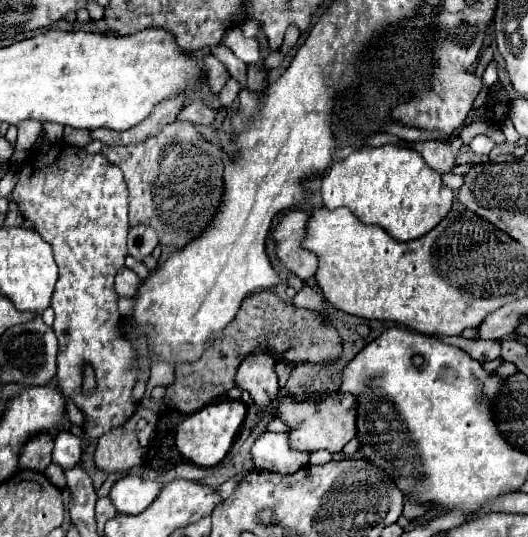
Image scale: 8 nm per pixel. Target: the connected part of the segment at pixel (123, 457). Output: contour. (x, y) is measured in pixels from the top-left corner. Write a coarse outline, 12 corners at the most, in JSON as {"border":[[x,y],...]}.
{"border":[[114,428],[98,440],[108,474],[142,464],[138,432]]}

